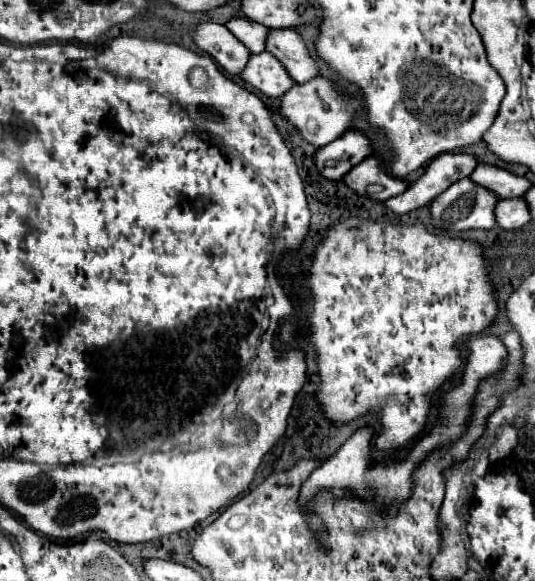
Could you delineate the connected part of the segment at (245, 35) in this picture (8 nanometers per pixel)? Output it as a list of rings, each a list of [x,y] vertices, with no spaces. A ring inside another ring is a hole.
[[[235,18],[225,24],[253,54],[261,54],[267,48],[267,36],[271,34],[271,28],[257,24],[249,18]]]

